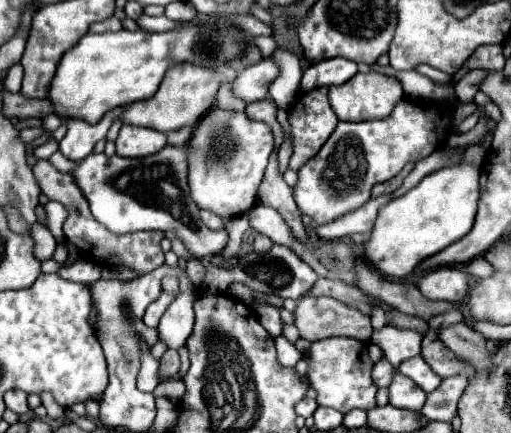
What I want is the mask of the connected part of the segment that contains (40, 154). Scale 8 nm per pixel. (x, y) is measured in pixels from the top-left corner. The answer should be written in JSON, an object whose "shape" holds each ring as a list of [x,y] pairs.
{"shape":[[[51,139],[51,141],[47,141],[45,145],[39,145],[39,147],[35,149],[35,157],[37,157],[37,159],[47,159],[47,157],[51,157],[55,151],[57,151],[57,141]]]}

